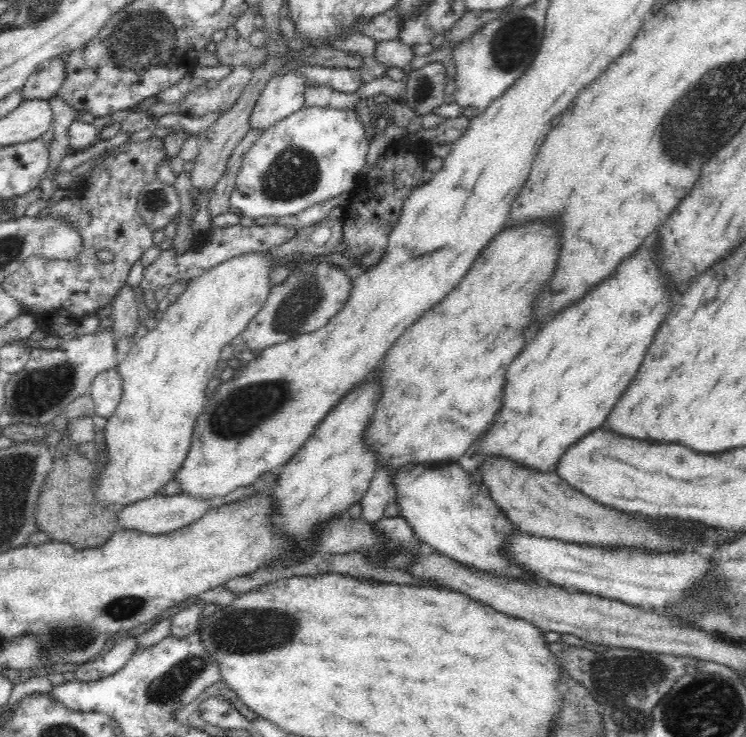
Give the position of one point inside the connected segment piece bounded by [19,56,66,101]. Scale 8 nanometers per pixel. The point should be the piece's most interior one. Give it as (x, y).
(42, 84)

